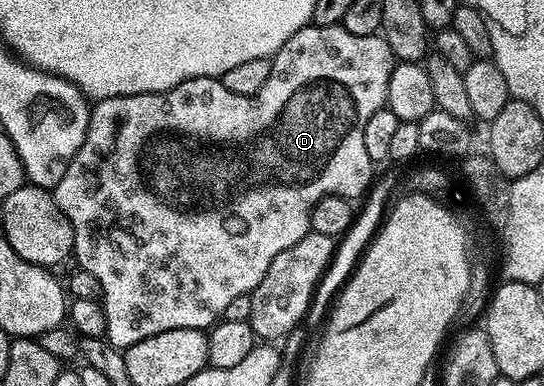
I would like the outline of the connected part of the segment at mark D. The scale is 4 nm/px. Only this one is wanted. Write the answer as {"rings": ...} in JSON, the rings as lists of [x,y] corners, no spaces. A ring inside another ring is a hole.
{"rings":[[[311,24],[293,34],[273,55],[272,76],[268,76],[264,88],[252,96],[236,96],[236,92],[228,92],[228,88],[224,88],[222,81],[217,78],[193,78],[155,94],[97,99],[90,112],[88,136],[84,136],[80,152],[72,156],[68,172],[64,172],[60,184],[54,186],[52,193],[60,212],[68,216],[74,229],[73,257],[78,258],[77,265],[92,272],[98,281],[100,301],[106,317],[105,341],[111,346],[125,348],[140,340],[148,340],[148,336],[176,328],[209,331],[222,318],[224,308],[228,308],[230,301],[236,300],[236,296],[254,293],[260,280],[264,280],[264,272],[268,272],[268,264],[272,264],[272,260],[280,256],[284,248],[292,248],[296,240],[311,233],[310,213],[325,194],[339,194],[351,200],[361,199],[370,190],[376,174],[375,163],[370,161],[364,148],[364,128],[372,112],[386,106],[388,80],[395,65],[392,48],[388,48],[386,39],[378,34],[352,36],[352,32],[340,24]]]}

